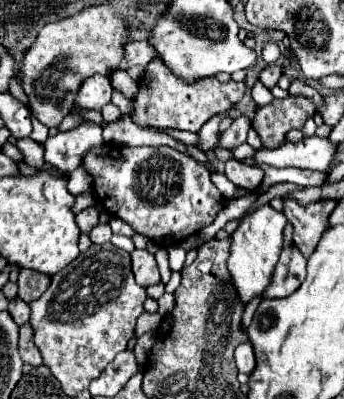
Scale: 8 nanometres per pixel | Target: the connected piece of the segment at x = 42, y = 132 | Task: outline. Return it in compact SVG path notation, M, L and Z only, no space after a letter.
M32 119L32 125L34 125L34 129L32 129L32 133L30 133L30 139L36 141L36 143L40 143L40 145L44 145L44 141L46 141L46 137L48 137L48 127L42 125L42 123L38 123L36 119Z

